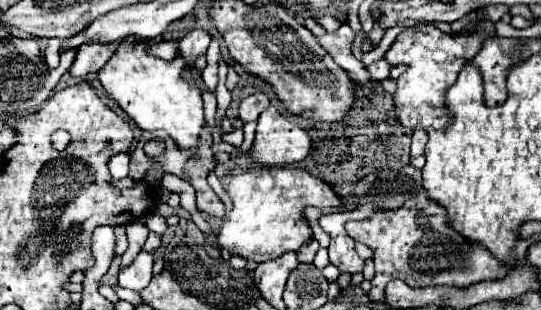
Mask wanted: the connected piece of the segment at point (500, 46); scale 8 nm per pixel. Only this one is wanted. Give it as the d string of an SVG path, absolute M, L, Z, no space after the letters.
M490 37L486 39L478 55L470 61L480 69L480 75L484 81L486 105L502 105L506 101L508 69L512 69L510 65L516 65L516 61L510 59L510 51L514 51L518 45L520 45L520 39Z

